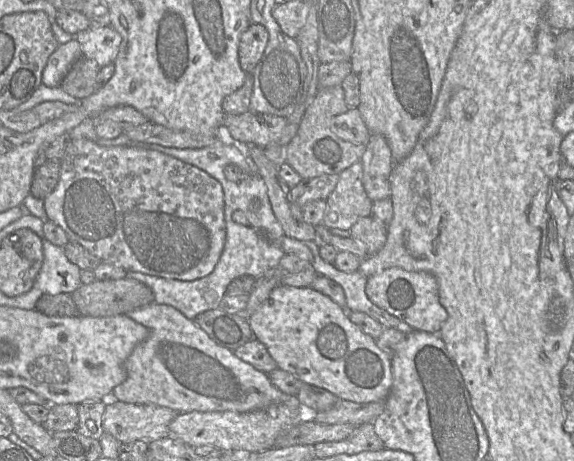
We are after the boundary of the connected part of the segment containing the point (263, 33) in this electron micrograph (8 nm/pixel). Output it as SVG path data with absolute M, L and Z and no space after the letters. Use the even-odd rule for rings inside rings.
M251 23L241 34L238 45L238 58L241 69L250 73L263 56L269 34L261 24Z

